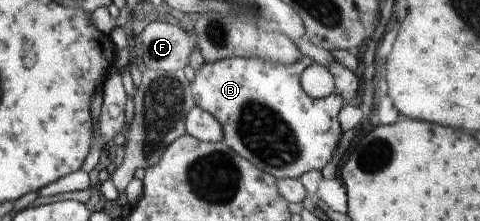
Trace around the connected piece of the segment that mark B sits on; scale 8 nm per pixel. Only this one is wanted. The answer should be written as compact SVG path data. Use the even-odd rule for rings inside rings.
M304 54L298 63L288 67L264 59L241 57L214 61L214 63L205 61L204 65L194 73L194 80L190 84L195 105L216 117L216 121L222 125L226 145L240 157L276 179L299 179L304 172L321 170L332 159L336 143L341 140L341 134L344 133L338 123L338 113L345 104L344 99L336 93L312 99L306 95L306 91L300 85L302 72L314 62Z

